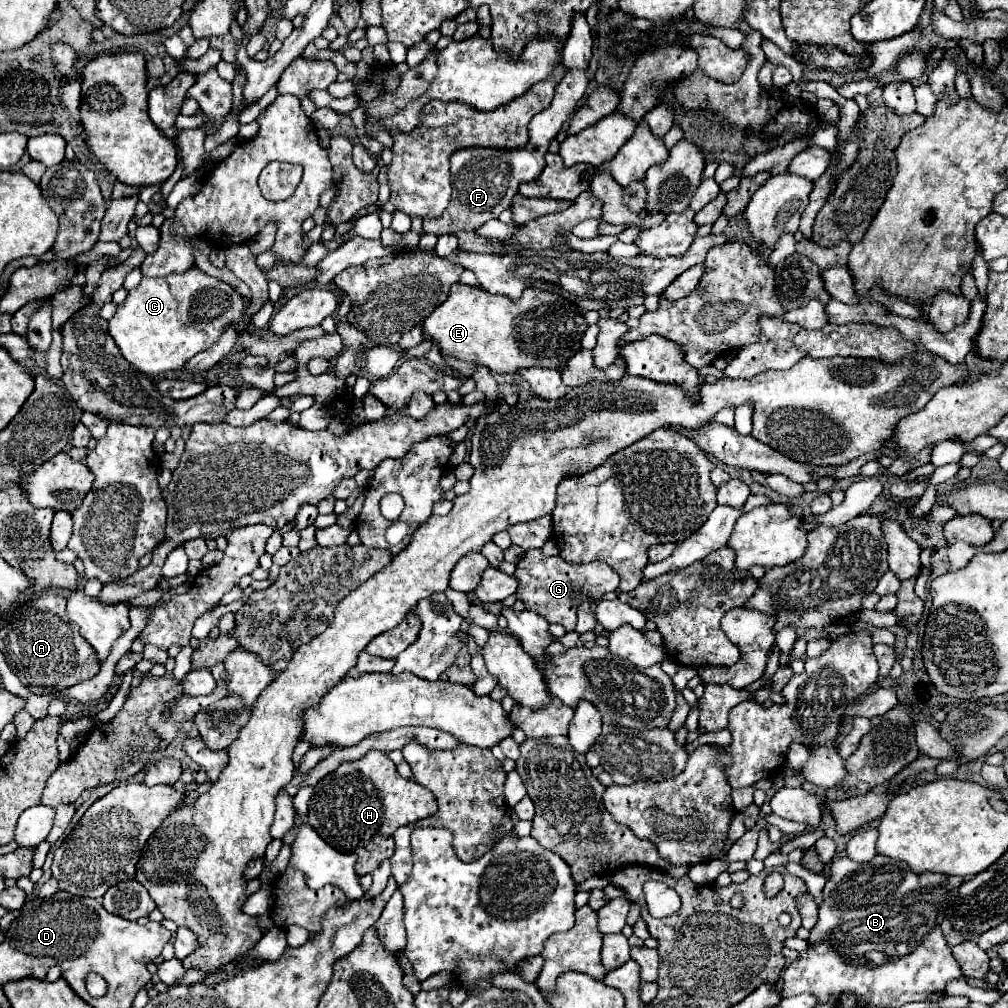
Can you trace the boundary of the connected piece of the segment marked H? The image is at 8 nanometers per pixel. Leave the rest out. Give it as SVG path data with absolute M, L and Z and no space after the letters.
M368 752L360 760L344 762L338 770L330 772L314 786L314 794L312 794L310 806L308 806L308 824L332 848L346 852L346 854L356 854L358 856L356 874L364 876L364 874L372 872L374 868L378 868L378 864L382 860L392 856L392 852L394 852L394 836L392 834L398 826L412 824L416 820L432 816L434 812L436 812L436 798L426 788L422 788L414 780L402 778L396 770L396 764L384 752Z

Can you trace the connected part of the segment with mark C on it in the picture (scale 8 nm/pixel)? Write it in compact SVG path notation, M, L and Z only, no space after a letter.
M192 266L192 270L180 274L178 282L142 278L140 286L128 292L128 298L108 320L108 332L136 370L158 376L180 370L188 358L214 346L226 326L242 320L244 310L246 302L238 292L220 292L218 278Z

